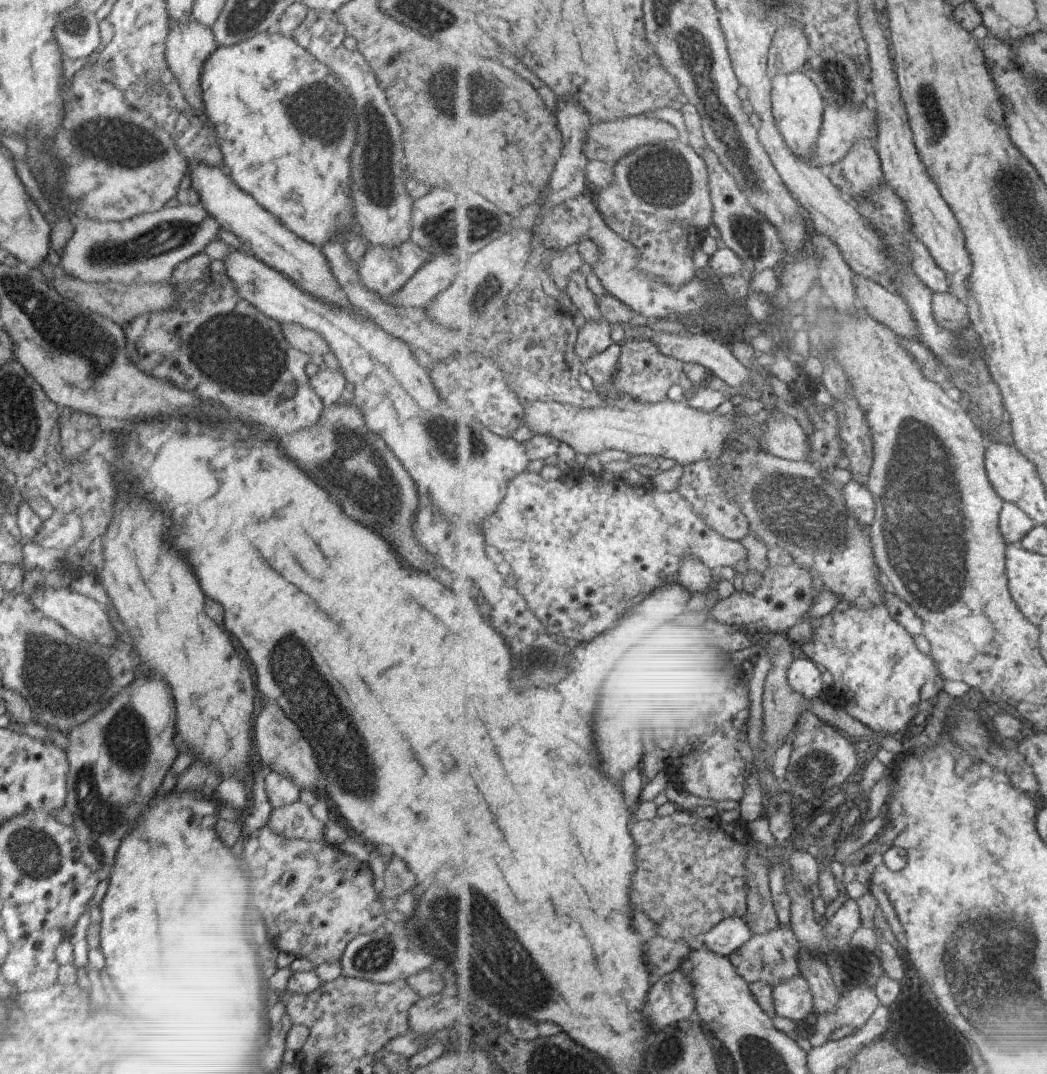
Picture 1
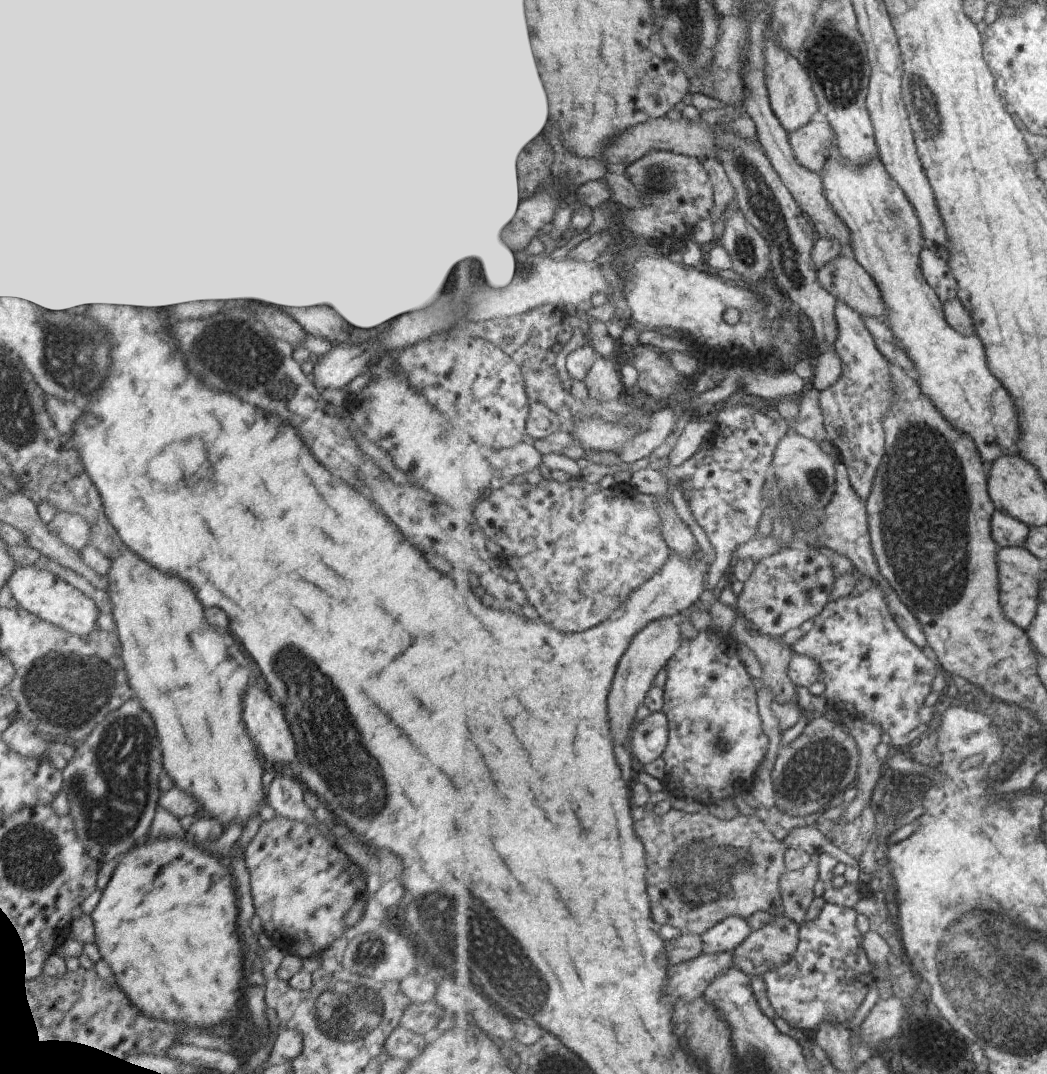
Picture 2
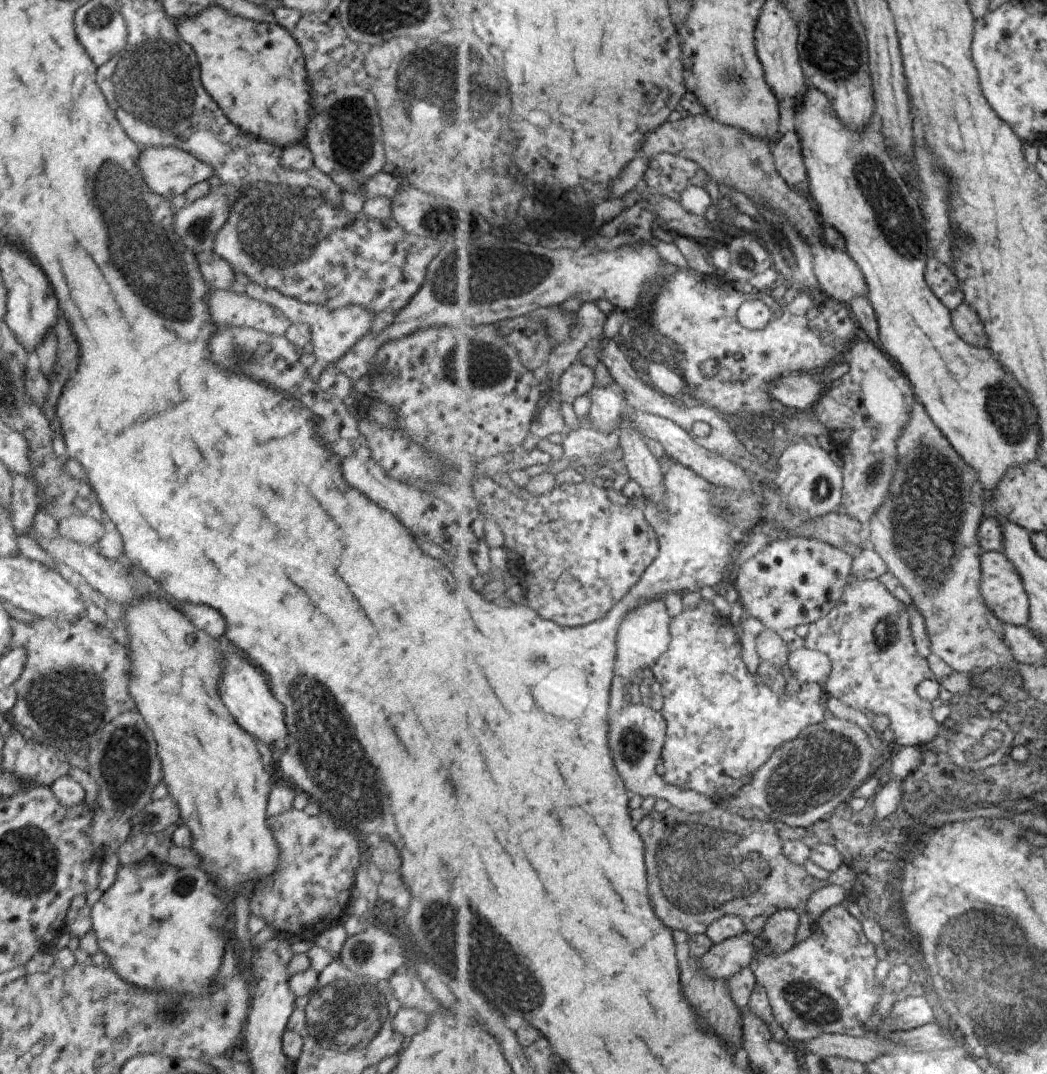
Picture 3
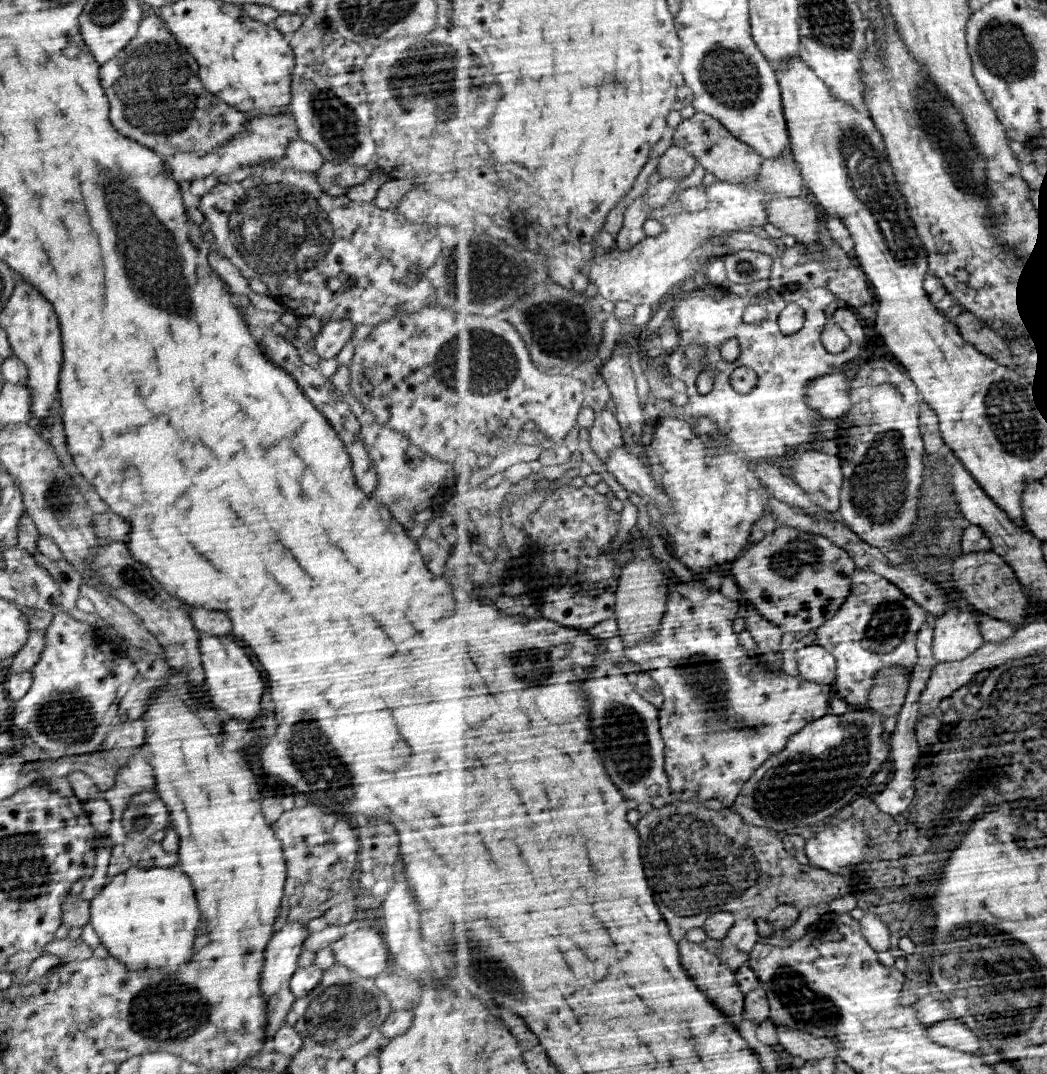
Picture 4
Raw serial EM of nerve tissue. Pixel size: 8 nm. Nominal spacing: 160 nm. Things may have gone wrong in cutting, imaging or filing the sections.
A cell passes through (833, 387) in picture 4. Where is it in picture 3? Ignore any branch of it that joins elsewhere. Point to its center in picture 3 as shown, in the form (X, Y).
(794, 390)

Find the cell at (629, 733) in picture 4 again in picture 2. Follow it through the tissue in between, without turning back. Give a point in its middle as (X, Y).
(650, 739)

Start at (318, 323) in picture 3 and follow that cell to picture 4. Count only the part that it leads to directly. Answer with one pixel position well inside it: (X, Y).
(334, 335)

